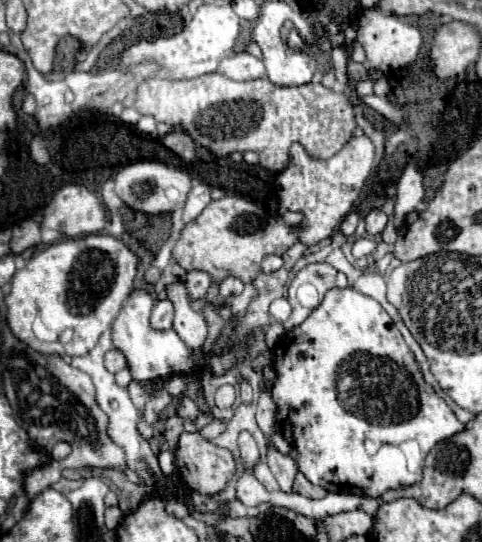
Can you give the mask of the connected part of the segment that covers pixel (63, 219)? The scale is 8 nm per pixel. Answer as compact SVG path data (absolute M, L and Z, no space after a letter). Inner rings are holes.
M66 184L54 192L44 208L42 228L58 230L70 238L96 234L108 224L100 198L86 186Z

